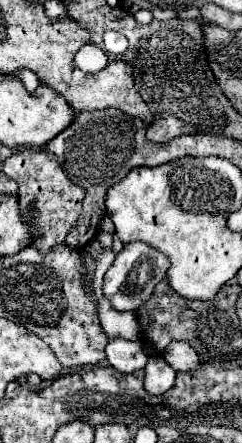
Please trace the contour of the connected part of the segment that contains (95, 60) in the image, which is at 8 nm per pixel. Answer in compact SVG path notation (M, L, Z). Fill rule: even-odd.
M86 43L78 53L76 53L76 65L82 71L100 71L102 67L108 65L108 57L100 47L94 47Z

